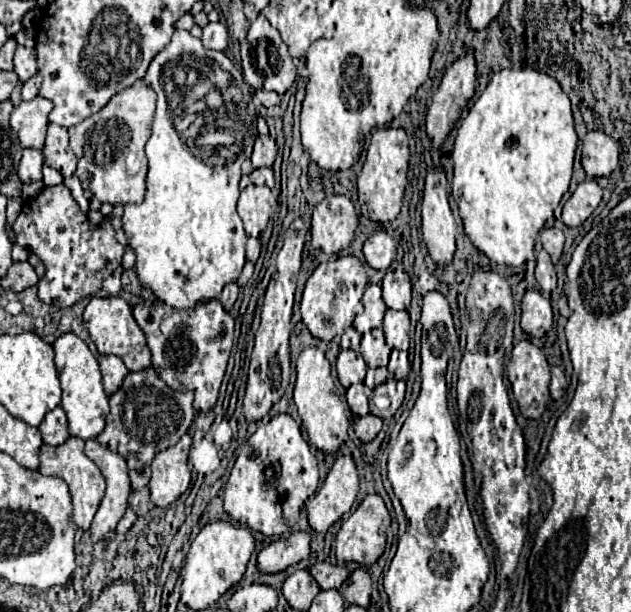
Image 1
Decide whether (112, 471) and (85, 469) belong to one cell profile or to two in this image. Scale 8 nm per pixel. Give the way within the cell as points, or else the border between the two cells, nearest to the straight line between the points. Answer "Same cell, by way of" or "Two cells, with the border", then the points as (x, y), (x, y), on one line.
Two cells, with the border (85, 441), (86, 456), (98, 466), (107, 486), (106, 493), (100, 502), (89, 531)

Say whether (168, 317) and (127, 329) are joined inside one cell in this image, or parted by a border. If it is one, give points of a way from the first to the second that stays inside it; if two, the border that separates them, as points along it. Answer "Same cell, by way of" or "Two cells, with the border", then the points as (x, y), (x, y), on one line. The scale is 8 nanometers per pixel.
Two cells, with the border (133, 308), (134, 318), (146, 337), (146, 344), (151, 352), (152, 367)

